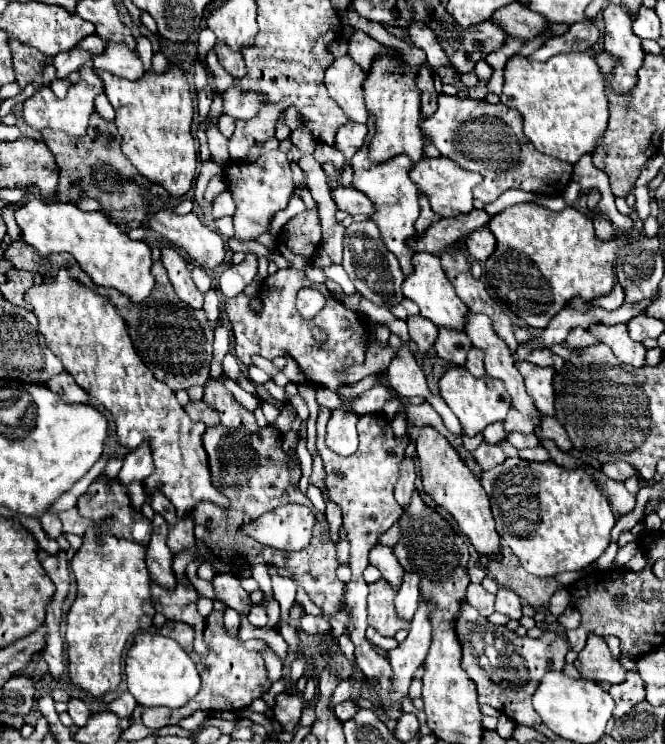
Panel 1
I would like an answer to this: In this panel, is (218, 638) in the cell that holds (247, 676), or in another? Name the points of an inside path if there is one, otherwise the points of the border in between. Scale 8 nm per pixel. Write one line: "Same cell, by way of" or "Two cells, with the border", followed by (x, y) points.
Same cell, by way of (239, 667)

